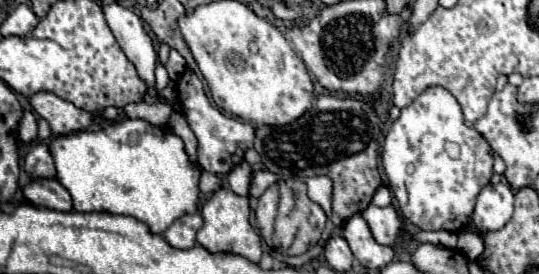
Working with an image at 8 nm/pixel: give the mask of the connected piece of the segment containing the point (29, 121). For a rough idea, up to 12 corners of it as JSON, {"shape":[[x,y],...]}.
{"shape":[[26,111],[18,125],[18,137],[24,143],[36,141],[36,117]]}

